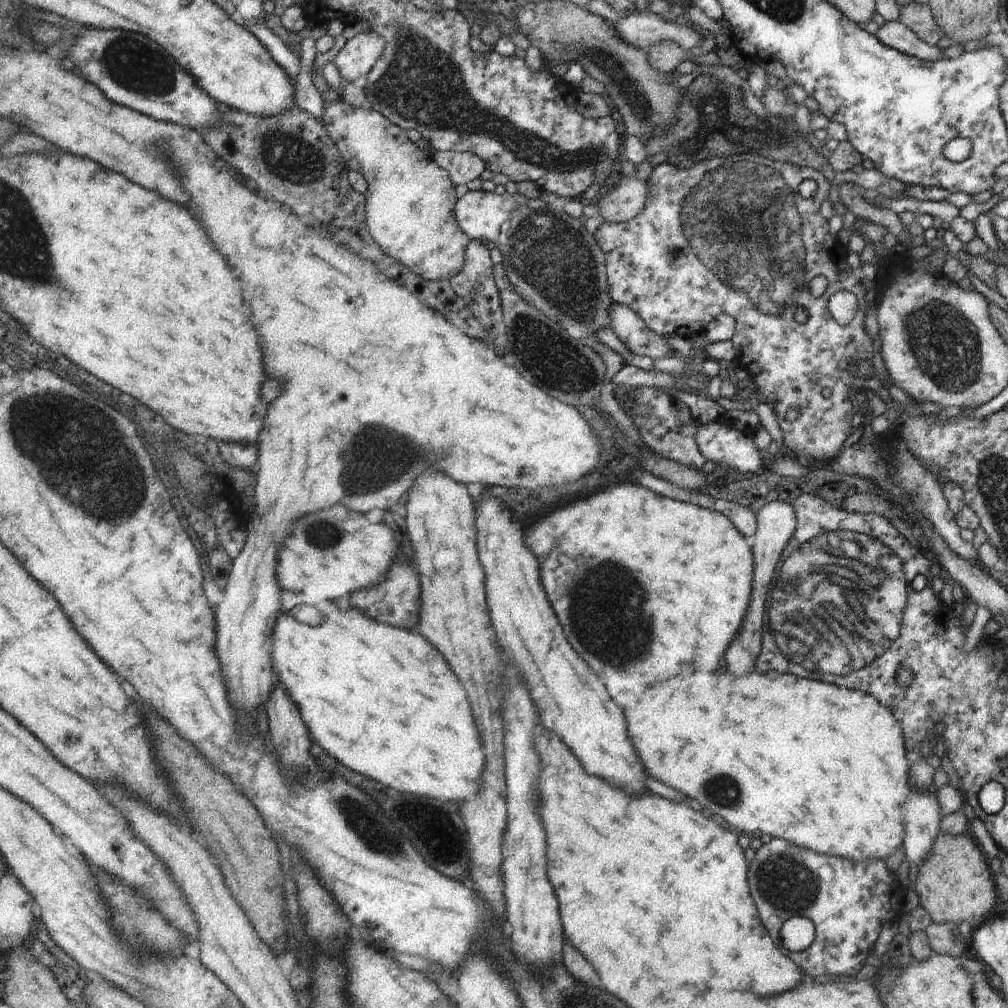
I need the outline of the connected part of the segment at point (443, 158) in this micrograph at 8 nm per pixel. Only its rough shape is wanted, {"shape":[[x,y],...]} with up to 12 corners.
{"shape":[[437,152],[433,158],[449,170],[457,188],[487,170],[475,152]]}

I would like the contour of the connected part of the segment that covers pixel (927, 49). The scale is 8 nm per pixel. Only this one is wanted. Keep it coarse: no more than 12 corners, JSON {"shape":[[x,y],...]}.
{"shape":[[899,20],[875,38],[901,54],[937,62],[943,50],[925,44]]}

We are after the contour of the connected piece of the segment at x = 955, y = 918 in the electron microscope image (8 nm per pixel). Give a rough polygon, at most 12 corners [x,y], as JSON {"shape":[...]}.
{"shape":[[941,834],[915,880],[933,924],[981,928],[995,906],[987,856]]}

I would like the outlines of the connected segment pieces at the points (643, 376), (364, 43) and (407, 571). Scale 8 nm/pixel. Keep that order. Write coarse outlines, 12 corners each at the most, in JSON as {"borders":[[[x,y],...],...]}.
{"borders":[[[633,364],[611,376],[609,384],[631,388],[667,386],[675,380],[663,372],[645,372]],[[355,34],[333,64],[345,82],[371,74],[387,40]],[[395,564],[383,584],[349,604],[373,620],[411,630],[419,622],[421,576]]]}

